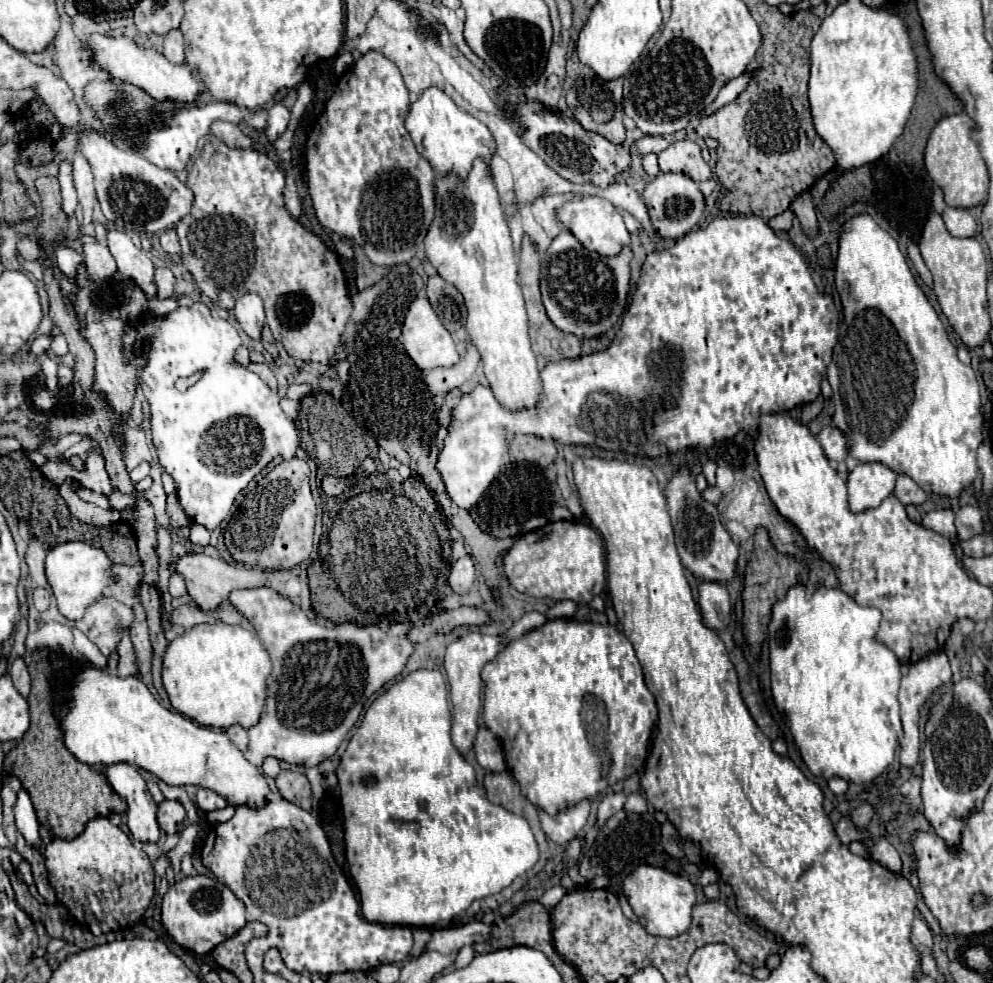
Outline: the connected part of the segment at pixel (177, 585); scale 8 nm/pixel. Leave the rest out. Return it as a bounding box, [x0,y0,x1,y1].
[169,572,185,596]

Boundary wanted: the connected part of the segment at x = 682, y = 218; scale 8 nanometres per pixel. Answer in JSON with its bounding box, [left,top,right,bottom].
[643,174,705,238]

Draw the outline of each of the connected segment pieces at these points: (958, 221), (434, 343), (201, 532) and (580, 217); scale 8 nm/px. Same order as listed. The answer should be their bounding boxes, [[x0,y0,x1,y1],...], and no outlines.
[[933,188,977,238],[401,296,459,370],[189,522,209,546],[557,196,629,256]]

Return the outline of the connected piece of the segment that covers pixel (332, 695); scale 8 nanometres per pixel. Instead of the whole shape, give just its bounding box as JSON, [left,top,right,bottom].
[229,588,413,766]

